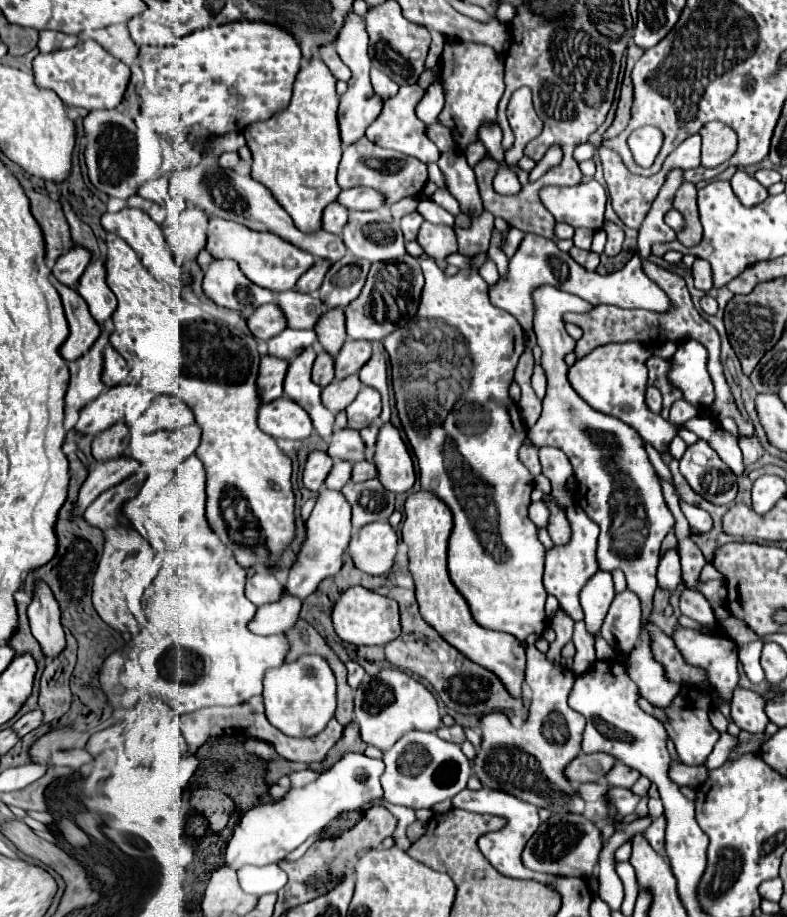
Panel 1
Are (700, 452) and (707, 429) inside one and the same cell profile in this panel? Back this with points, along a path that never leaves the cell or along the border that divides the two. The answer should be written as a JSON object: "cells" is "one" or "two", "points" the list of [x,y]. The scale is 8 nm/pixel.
{"cells":"two","points":[[699,439],[705,440],[738,478]]}

